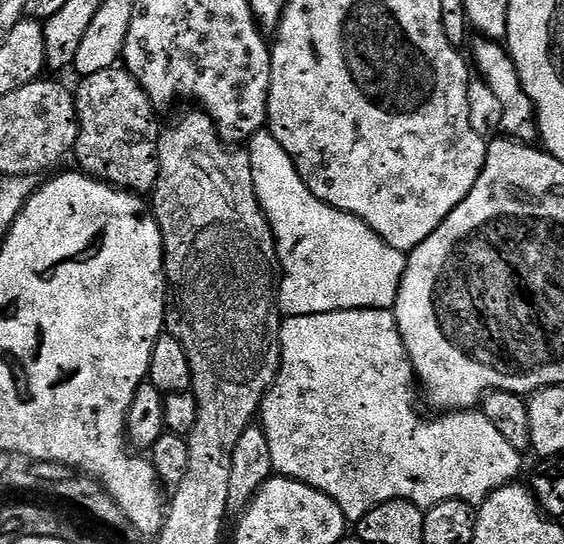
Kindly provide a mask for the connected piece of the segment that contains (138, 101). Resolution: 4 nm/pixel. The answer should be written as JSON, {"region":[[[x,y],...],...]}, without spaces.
{"region":[[[119,65],[106,68],[102,72],[94,72],[94,76],[86,76],[80,78],[78,84],[80,87],[75,87],[74,97],[76,99],[76,115],[78,116],[78,124],[80,131],[78,132],[78,140],[74,151],[74,159],[83,173],[89,174],[91,178],[98,178],[101,182],[109,182],[112,186],[118,186],[123,190],[131,190],[133,194],[141,196],[151,195],[153,188],[158,180],[158,172],[160,171],[160,135],[162,133],[161,123],[156,123],[157,107],[152,105],[152,102],[146,96],[144,89],[138,84],[138,80],[126,68],[121,68]]]}

